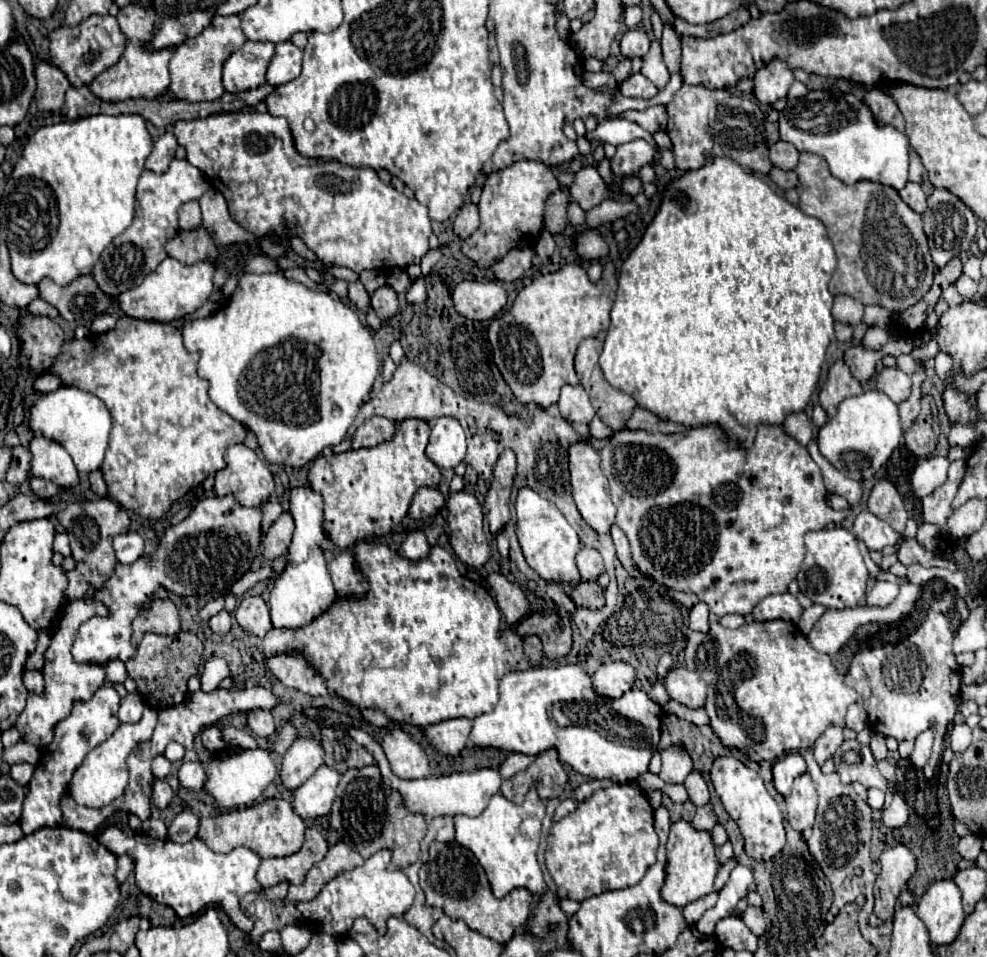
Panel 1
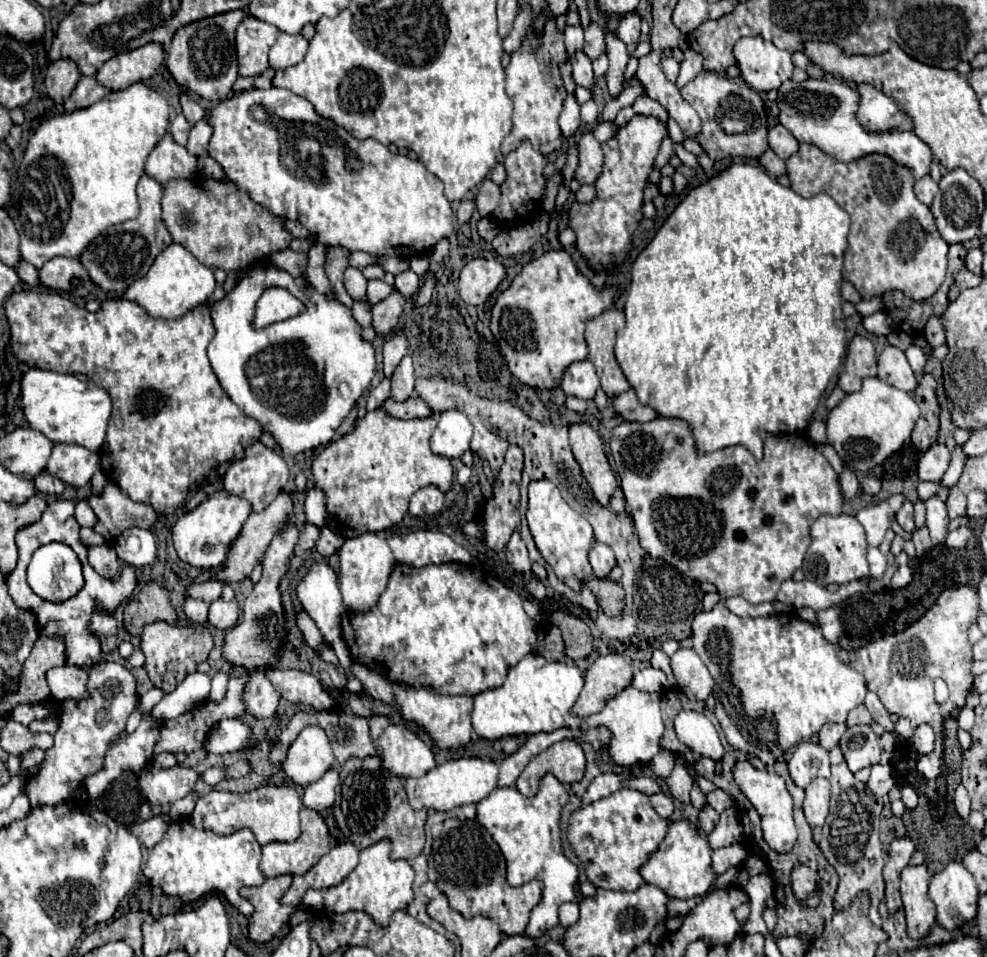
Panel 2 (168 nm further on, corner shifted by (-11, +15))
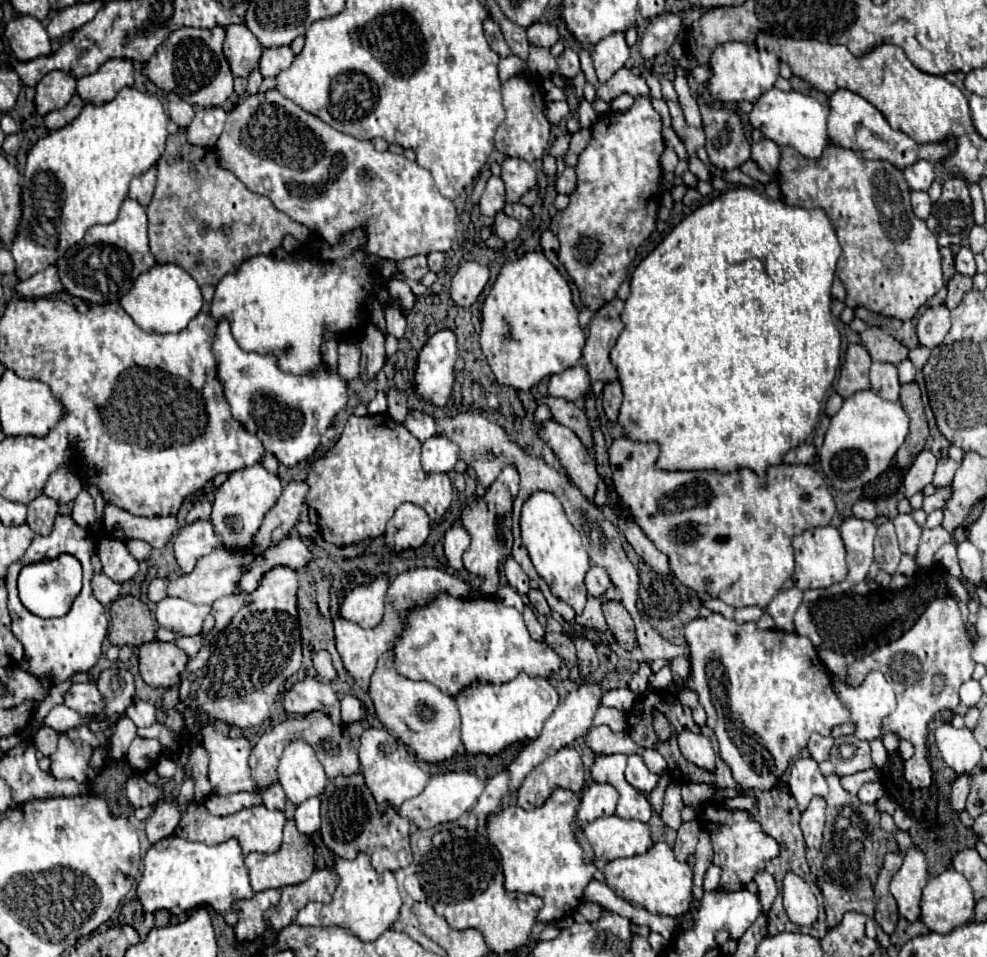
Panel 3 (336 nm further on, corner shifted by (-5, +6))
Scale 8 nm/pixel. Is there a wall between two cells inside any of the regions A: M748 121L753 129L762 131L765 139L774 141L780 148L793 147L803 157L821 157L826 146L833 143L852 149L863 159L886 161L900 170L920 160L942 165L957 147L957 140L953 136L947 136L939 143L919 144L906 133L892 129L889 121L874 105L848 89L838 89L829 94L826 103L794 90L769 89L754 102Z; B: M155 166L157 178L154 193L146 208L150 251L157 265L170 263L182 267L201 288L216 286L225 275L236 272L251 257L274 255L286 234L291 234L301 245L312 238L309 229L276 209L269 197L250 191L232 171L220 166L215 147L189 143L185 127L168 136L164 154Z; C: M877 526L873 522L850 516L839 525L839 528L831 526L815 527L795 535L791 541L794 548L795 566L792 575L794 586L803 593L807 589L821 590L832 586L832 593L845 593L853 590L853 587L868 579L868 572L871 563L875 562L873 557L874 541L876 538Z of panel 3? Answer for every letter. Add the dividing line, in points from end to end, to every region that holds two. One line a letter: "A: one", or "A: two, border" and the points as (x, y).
A: two, border (826, 103), (828, 109), (826, 130), (832, 142)
B: one
C: two, border (838, 528), (837, 530), (845, 549), (846, 574), (840, 581), (831, 585)

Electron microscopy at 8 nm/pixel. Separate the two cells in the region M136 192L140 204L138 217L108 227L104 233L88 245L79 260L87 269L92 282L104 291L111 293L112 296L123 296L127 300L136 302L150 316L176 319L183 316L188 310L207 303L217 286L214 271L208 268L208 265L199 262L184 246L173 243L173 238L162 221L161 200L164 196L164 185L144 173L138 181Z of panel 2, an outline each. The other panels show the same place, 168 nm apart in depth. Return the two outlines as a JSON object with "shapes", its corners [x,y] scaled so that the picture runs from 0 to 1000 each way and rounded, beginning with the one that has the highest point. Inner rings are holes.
{"shapes":[[[[146,181],[140,189],[138,201],[142,213],[140,227],[109,237],[89,256],[80,271],[93,295],[113,309],[124,309],[135,295],[150,285],[159,268],[175,254],[175,249],[164,231],[163,209],[166,205],[166,193]]],[[[174,254],[159,268],[150,285],[135,295],[125,306],[125,311],[144,320],[152,330],[178,333],[190,324],[210,317],[220,295],[217,283],[202,274],[186,257]]]]}

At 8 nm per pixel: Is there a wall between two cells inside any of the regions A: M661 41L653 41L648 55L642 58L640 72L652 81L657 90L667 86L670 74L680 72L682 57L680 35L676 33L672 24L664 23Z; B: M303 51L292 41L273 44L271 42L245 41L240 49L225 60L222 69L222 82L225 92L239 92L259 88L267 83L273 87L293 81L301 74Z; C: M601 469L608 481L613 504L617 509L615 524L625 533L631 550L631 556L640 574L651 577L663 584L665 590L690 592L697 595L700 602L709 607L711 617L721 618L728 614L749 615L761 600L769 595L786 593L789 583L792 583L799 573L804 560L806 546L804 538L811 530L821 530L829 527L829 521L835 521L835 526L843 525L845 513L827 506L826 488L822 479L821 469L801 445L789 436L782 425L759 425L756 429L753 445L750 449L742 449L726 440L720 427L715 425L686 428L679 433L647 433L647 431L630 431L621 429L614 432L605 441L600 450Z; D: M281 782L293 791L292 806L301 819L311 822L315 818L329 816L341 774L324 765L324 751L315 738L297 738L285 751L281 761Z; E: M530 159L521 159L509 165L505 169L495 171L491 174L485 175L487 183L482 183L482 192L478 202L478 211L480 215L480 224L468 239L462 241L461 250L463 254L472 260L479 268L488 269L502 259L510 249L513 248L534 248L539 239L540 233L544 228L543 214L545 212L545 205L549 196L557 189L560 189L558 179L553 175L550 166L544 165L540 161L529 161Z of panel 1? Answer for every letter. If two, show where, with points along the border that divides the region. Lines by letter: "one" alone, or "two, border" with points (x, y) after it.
A: two, border (660, 42), (661, 56), (666, 69), (670, 73)
B: two, border (275, 44), (274, 52), (268, 61), (264, 75), (266, 82)
C: one
D: two, border (323, 765), (308, 777), (293, 791)
E: one

